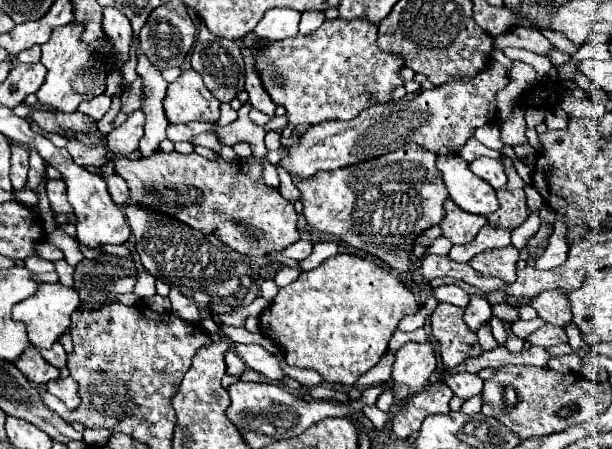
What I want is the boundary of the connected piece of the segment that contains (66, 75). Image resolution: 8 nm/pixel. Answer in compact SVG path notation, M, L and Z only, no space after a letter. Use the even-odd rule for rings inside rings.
M71 22L65 26L57 26L51 32L47 44L41 46L41 64L47 68L47 76L43 86L37 92L41 104L53 106L59 112L75 112L81 100L91 100L105 92L105 74L113 70L113 66L101 66L93 54L89 54L89 46L81 42L81 32L85 26L81 22Z

